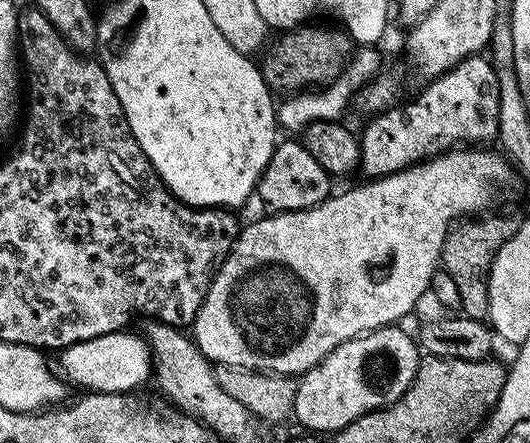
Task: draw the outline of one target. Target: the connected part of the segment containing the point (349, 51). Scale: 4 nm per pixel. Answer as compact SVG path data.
M300 25L287 30L270 40L262 52L261 70L263 80L272 92L299 93L304 89L319 89L332 83L347 66L353 54L353 40L346 31L331 27Z

